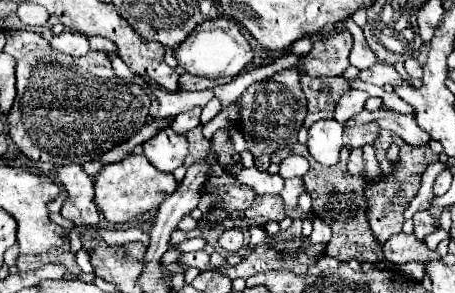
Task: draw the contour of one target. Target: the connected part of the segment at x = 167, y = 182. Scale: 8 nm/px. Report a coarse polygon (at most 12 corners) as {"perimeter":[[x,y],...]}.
{"perimeter":[[145,155],[105,165],[95,205],[127,223],[179,187]]}

